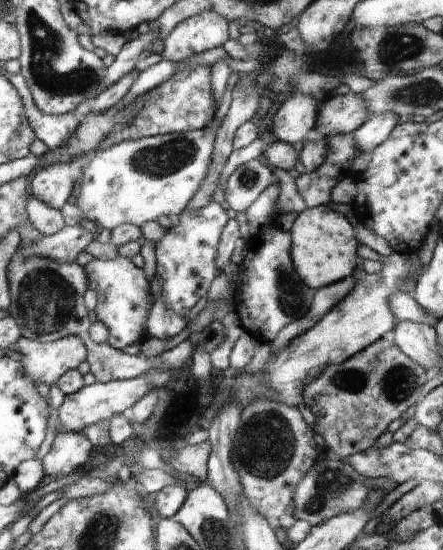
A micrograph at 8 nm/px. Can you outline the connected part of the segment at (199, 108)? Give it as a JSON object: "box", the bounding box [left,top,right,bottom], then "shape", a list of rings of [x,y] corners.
{"box":[125,56,215,139],"shape":[[[192,56],[187,60],[181,61],[185,63],[182,71],[173,75],[168,81],[164,81],[159,86],[150,89],[145,95],[143,109],[140,114],[133,120],[133,123],[125,129],[126,139],[134,139],[145,136],[156,136],[171,133],[188,132],[189,130],[203,130],[206,124],[210,121],[214,113],[215,102],[211,92],[211,67],[201,66],[196,64],[189,64],[189,60],[196,56]]]}

